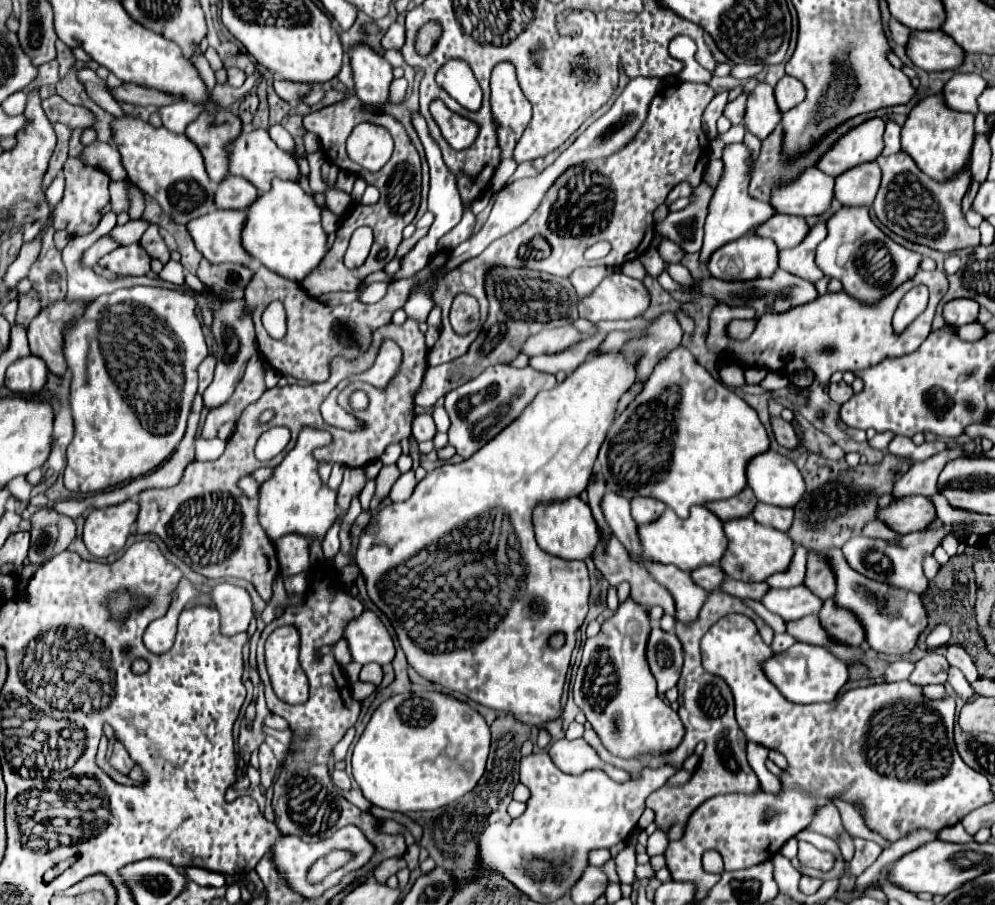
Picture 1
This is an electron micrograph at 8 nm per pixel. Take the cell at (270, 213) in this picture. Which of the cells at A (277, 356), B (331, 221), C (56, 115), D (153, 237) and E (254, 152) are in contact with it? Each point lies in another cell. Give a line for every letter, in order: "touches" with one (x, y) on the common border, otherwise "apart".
A: touches (278, 274)
B: touches (321, 224)
C: apart
D: apart
E: touches (277, 178)

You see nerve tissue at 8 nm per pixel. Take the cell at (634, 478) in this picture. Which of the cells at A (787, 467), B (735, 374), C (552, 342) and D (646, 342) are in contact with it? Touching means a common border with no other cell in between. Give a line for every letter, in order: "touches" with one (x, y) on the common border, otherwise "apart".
A: touches (748, 462)
B: touches (725, 384)
C: apart
D: touches (660, 361)

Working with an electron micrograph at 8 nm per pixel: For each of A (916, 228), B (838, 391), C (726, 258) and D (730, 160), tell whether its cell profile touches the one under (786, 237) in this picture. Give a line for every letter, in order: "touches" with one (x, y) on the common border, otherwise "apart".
A: apart
B: apart
C: touches (766, 237)
D: touches (764, 222)

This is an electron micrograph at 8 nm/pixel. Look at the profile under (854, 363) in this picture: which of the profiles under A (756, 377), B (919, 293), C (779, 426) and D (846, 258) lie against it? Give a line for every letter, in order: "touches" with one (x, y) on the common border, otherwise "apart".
A: touches (757, 367)
B: touches (917, 315)
C: apart
D: touches (884, 296)

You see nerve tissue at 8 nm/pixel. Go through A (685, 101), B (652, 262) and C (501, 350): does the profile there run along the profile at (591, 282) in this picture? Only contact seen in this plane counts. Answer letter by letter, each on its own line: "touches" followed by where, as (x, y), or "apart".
A: touches (578, 268)
B: apart
C: touches (573, 287)

